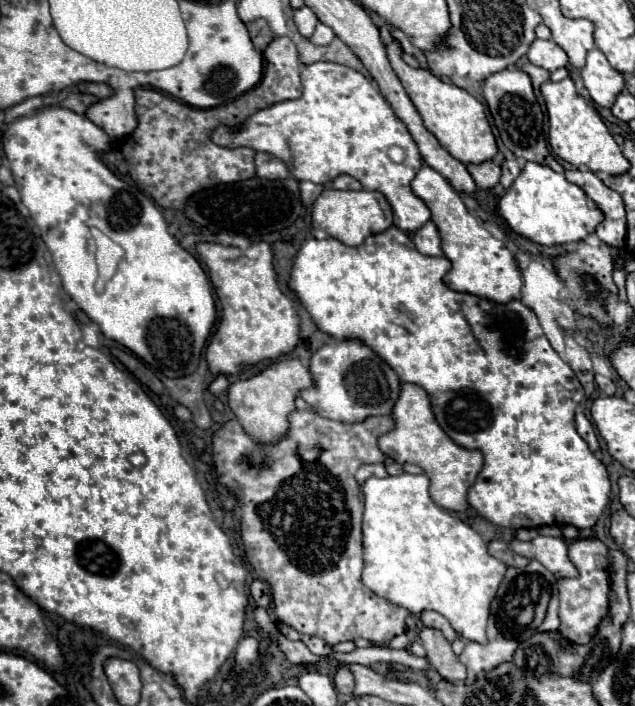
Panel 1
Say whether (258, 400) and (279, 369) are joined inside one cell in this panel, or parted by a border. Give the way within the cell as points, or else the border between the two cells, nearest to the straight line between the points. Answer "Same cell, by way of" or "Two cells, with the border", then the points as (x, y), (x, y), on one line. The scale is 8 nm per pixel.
Same cell, by way of (271, 389)

